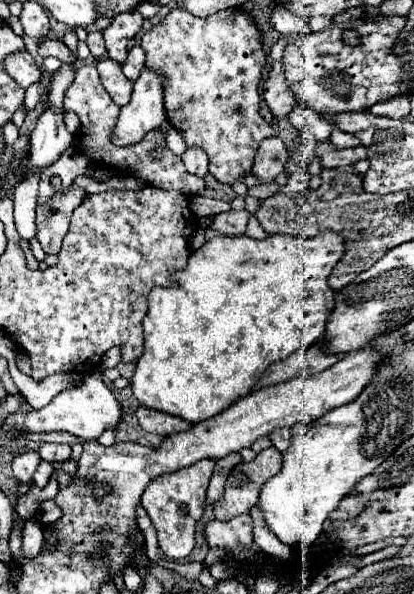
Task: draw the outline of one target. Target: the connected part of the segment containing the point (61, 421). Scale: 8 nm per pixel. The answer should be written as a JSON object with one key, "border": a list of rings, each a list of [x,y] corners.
{"border":[[[92,372],[84,378],[82,386],[60,392],[50,404],[24,414],[24,432],[70,432],[82,440],[98,440],[98,436],[108,428],[118,428],[120,406],[110,388],[102,382],[102,372]]]}

